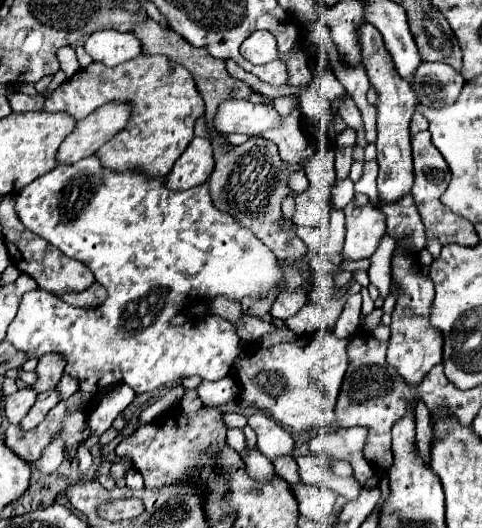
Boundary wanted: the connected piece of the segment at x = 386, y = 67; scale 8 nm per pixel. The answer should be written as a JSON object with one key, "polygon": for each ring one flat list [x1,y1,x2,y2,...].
{"polygon":[[364,22,360,26,360,54,362,54,362,64,368,72,370,86,378,94,378,138,376,138,376,150,378,150,378,196,380,202,392,202,398,200,400,196,408,194,414,182,414,168,412,168,412,150,410,150,410,120,416,108,416,94,410,88,408,82,404,82,398,74,396,68,392,66,392,58,382,42,382,34,378,30]]}

